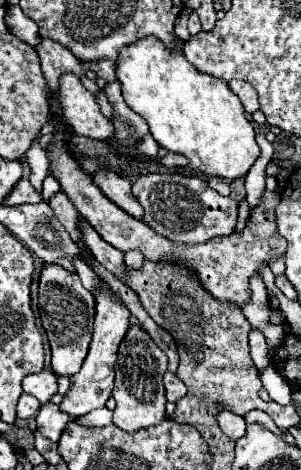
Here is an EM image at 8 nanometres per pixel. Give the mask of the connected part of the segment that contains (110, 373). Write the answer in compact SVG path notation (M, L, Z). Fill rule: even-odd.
M103 283L103 291L99 291L95 295L95 309L97 309L97 315L95 315L95 323L93 323L93 341L89 345L89 353L87 353L79 373L71 377L71 387L61 403L61 411L65 411L71 417L79 417L79 415L85 415L97 407L103 407L107 403L107 399L111 397L117 347L129 329L129 315L131 313L123 305L123 301L105 283Z

